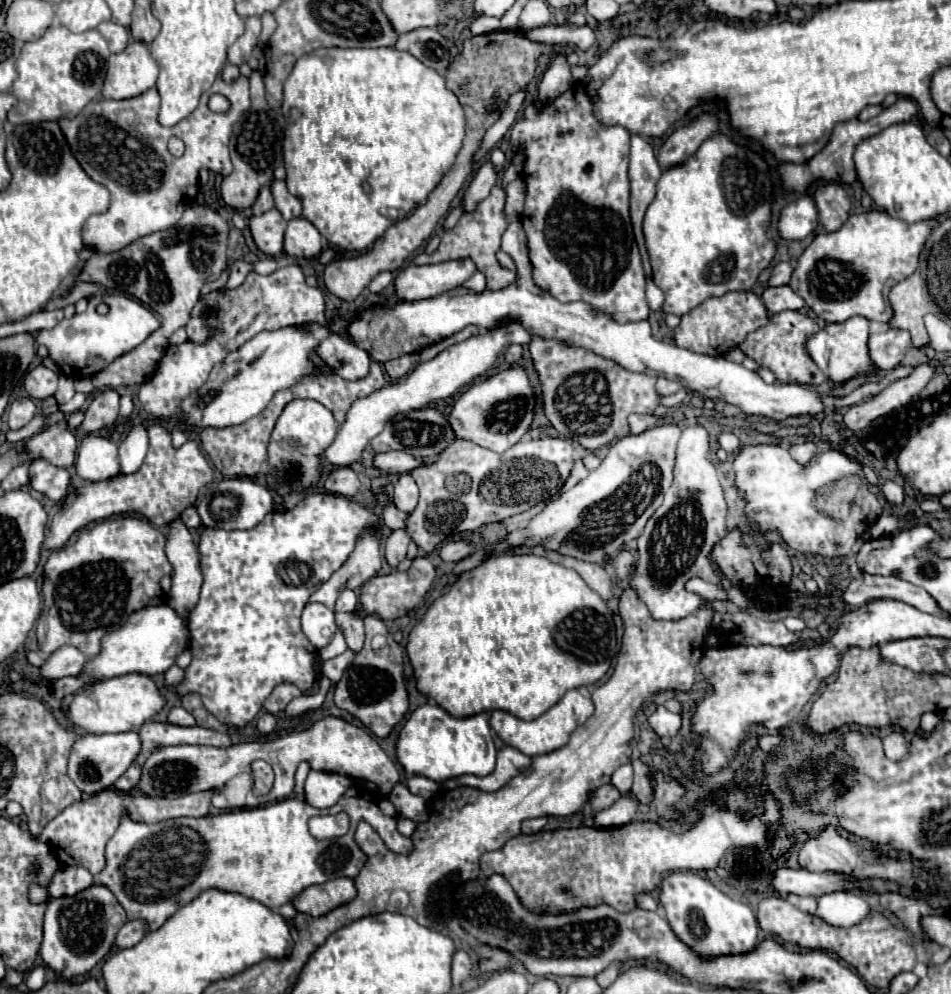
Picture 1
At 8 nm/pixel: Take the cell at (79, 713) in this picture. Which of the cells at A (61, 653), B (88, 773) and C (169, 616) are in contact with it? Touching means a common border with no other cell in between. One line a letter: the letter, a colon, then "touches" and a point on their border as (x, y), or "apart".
A: apart
B: touches (107, 733)
C: touches (123, 675)

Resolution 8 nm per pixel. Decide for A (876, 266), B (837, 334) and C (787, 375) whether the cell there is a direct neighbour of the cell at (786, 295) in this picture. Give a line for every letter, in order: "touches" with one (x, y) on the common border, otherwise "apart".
A: touches (797, 294)
B: apart
C: touches (786, 309)

